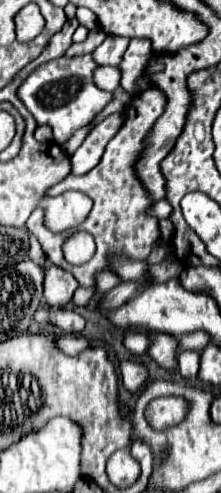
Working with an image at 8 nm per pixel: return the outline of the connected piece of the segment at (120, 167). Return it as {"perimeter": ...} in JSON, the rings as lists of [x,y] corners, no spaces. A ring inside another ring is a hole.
{"perimeter":[[[148,87],[140,95],[136,93],[132,97],[130,105],[124,111],[124,123],[122,123],[120,131],[108,143],[108,147],[106,147],[100,163],[90,173],[86,173],[82,177],[70,175],[64,181],[60,181],[58,185],[54,185],[54,187],[48,189],[50,197],[60,195],[60,193],[70,191],[70,189],[76,189],[76,191],[86,193],[94,201],[94,207],[88,213],[86,221],[78,227],[78,229],[90,231],[94,235],[94,239],[96,239],[96,253],[94,253],[94,257],[88,263],[84,263],[80,267],[72,267],[64,259],[64,255],[62,255],[62,243],[66,241],[66,231],[64,233],[52,233],[44,225],[44,209],[40,209],[40,207],[34,209],[34,213],[30,215],[30,219],[26,223],[28,231],[34,233],[34,237],[40,241],[44,255],[54,265],[70,271],[78,279],[78,283],[82,287],[94,287],[94,273],[102,271],[102,269],[110,269],[108,267],[108,255],[128,255],[132,259],[146,261],[148,253],[152,251],[152,245],[160,239],[158,219],[152,217],[152,215],[148,215],[148,209],[152,207],[154,201],[152,201],[150,193],[140,185],[140,179],[136,177],[134,165],[140,159],[142,151],[146,149],[146,137],[152,131],[152,125],[156,123],[156,119],[160,117],[160,113],[164,113],[164,109],[166,109],[166,95],[164,95],[164,91],[160,91],[156,87]],[[118,217],[120,217],[122,225],[120,225]],[[116,221],[118,221],[118,227],[116,227]]]}

